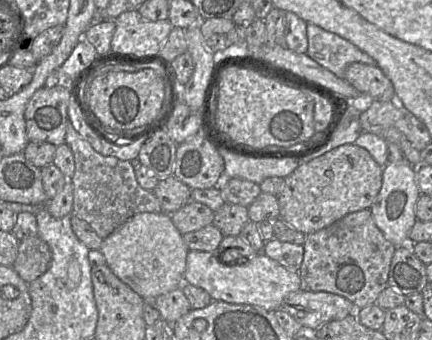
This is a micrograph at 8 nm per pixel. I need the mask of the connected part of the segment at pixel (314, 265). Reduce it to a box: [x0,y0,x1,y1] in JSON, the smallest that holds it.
[298,209,396,309]

